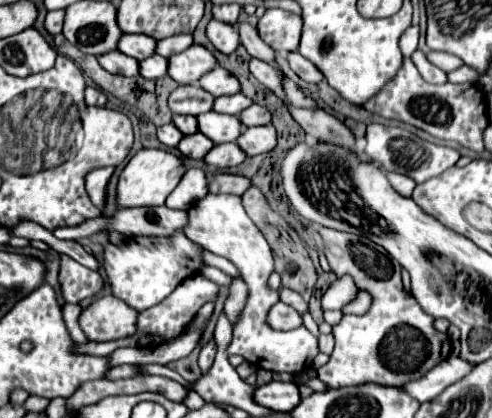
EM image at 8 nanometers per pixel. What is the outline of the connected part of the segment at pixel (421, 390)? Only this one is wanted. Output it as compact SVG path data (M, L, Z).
M450 356L450 358L442 360L442 364L434 366L426 376L422 376L422 380L414 380L414 382L406 384L404 390L418 402L430 402L436 396L440 396L448 386L462 380L472 368L474 368L474 364L470 364L468 360Z

